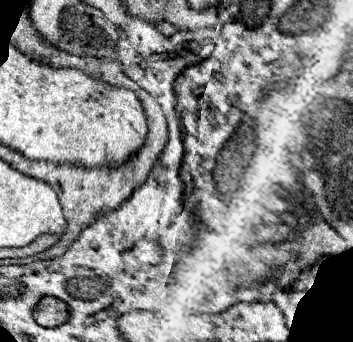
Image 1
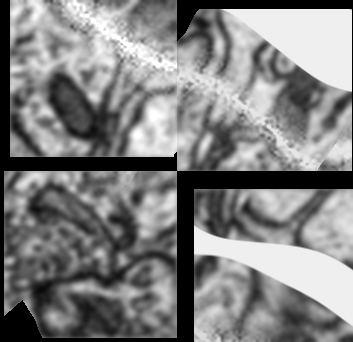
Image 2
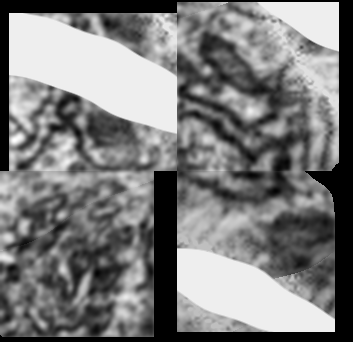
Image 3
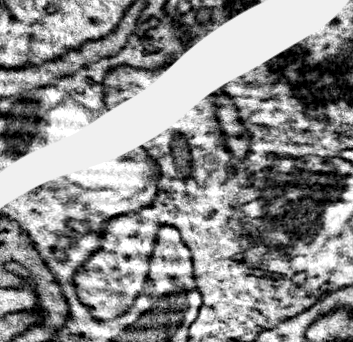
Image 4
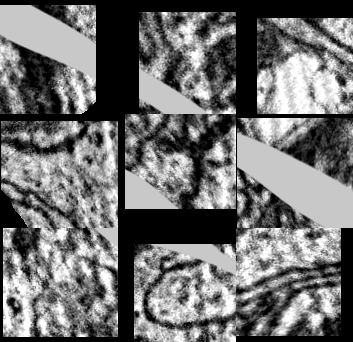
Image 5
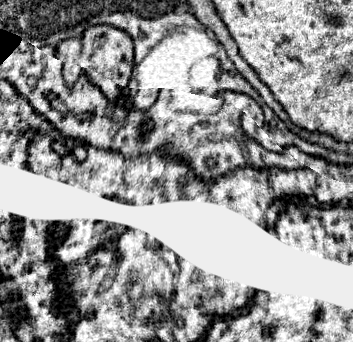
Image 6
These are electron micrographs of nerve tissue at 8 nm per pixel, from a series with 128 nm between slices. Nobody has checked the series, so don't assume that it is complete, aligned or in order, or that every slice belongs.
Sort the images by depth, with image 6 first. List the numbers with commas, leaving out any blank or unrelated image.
6, 5, 4, 3, 2, 1

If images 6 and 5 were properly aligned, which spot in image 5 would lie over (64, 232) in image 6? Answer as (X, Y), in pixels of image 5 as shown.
(91, 182)

